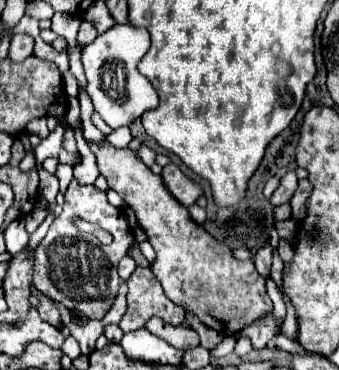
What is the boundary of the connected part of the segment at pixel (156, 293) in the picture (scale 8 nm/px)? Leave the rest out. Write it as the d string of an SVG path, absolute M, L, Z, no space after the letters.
M136 268L128 278L126 304L126 314L118 322L122 332L144 328L152 316L158 316L172 326L184 324L186 320L184 308L166 298L150 268Z

